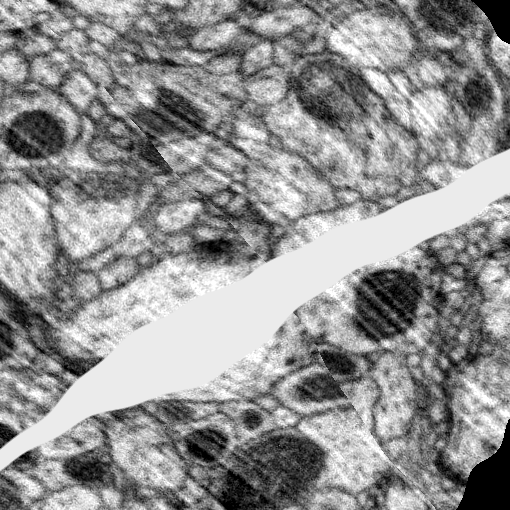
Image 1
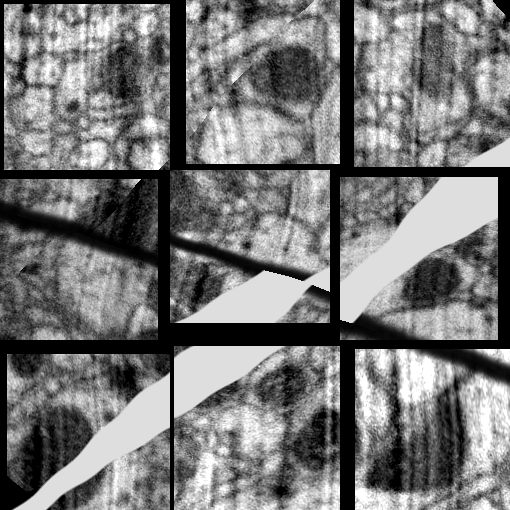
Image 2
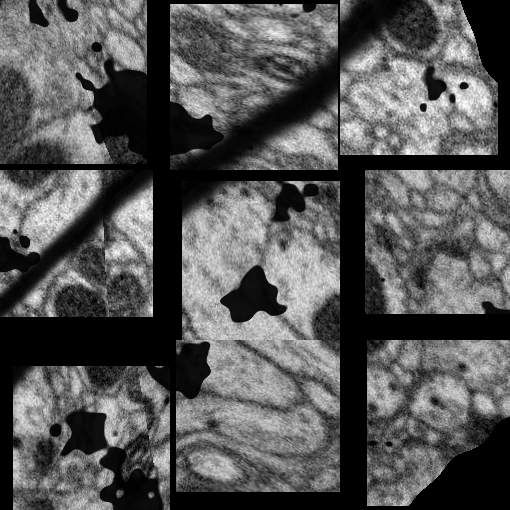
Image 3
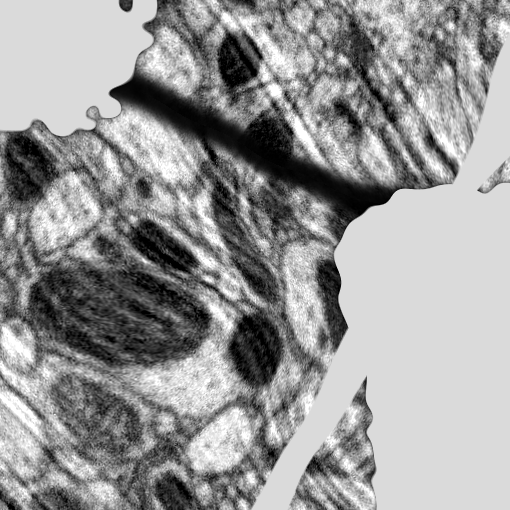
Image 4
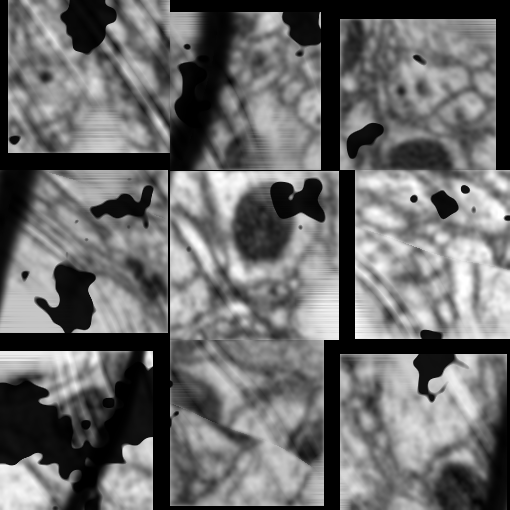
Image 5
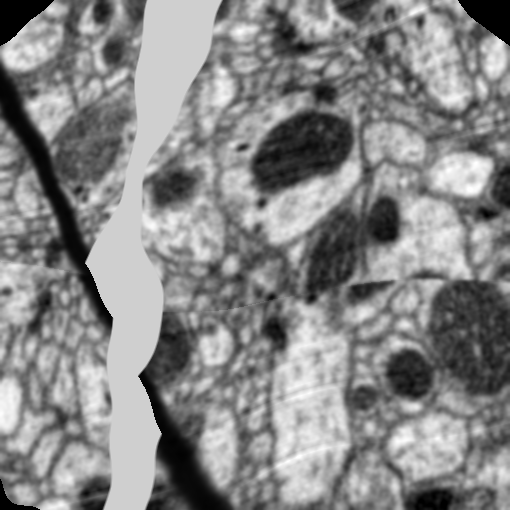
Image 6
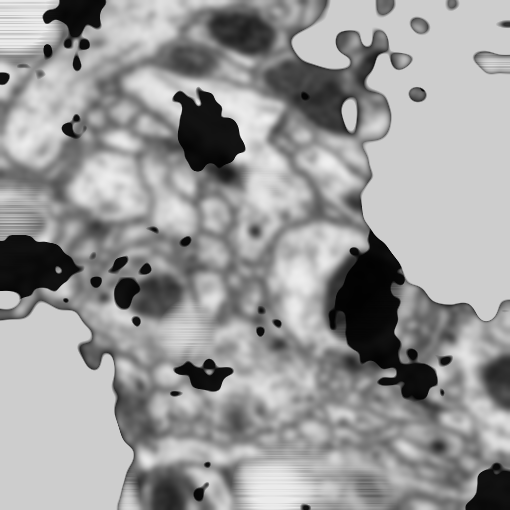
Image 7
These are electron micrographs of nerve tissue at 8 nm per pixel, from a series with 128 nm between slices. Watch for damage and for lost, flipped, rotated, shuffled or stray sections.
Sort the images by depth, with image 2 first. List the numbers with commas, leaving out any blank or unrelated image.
2, 3, 5, 7, 1, 6, 4

